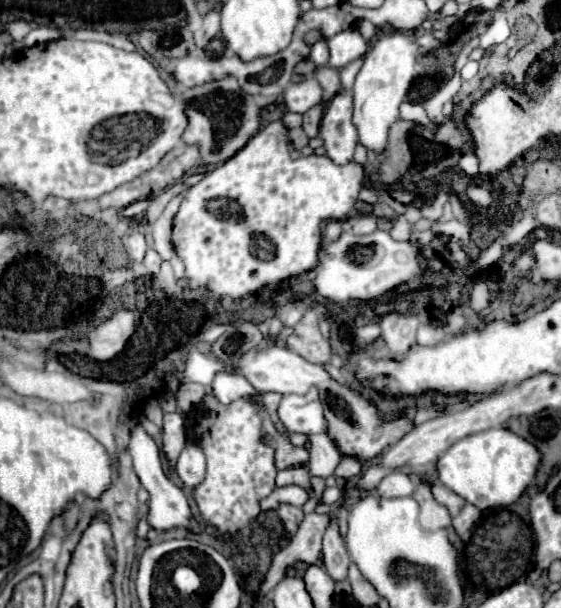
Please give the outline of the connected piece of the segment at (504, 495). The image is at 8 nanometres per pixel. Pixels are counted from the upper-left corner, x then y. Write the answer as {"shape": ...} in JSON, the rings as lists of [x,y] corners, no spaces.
{"shape":[[[487,429],[451,445],[435,463],[437,479],[477,509],[493,509],[515,503],[533,481],[539,465],[539,451],[509,429]]]}

